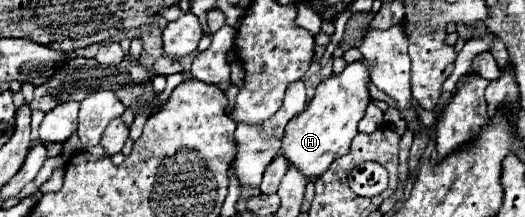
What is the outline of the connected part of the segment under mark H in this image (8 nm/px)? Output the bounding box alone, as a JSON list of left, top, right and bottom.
[281,60,371,180]

